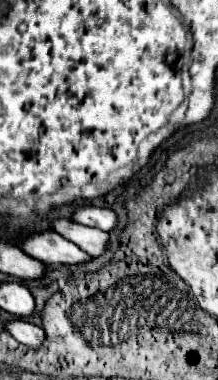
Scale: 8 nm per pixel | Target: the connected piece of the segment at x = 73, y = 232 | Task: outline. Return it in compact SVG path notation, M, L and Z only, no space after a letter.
M63 217L53 219L53 221L51 221L51 227L53 227L53 231L57 231L61 237L69 239L71 243L75 243L79 249L83 249L83 251L89 253L91 257L103 255L103 251L105 251L107 245L109 245L109 235L103 233L101 229L85 227L85 225L79 225L79 223L69 221L69 219L63 219Z

